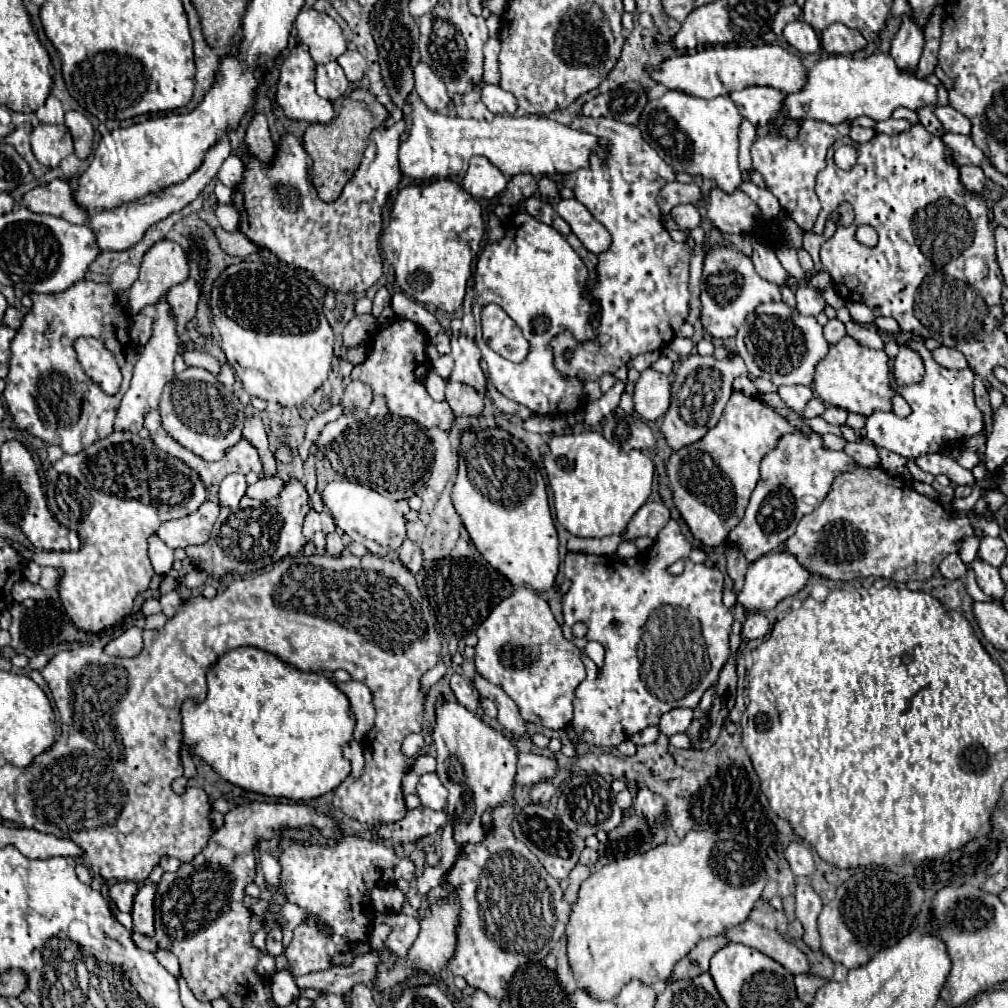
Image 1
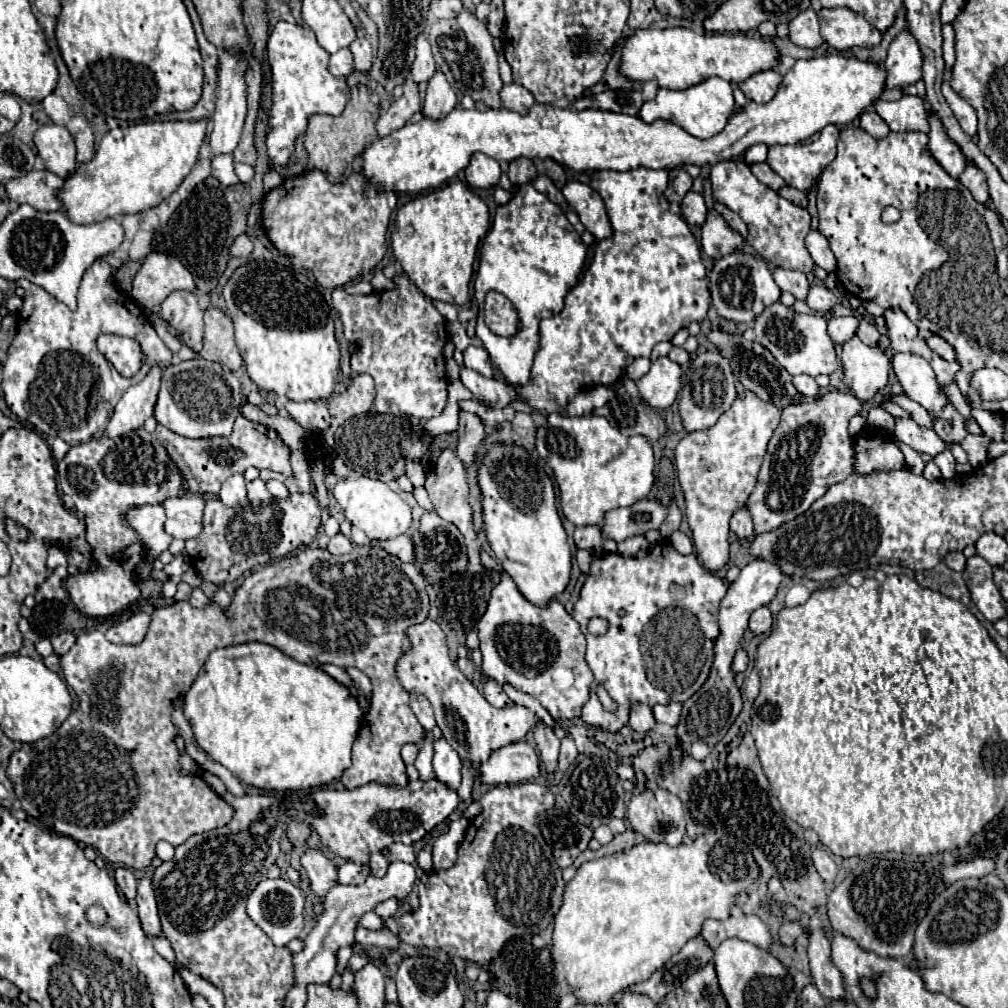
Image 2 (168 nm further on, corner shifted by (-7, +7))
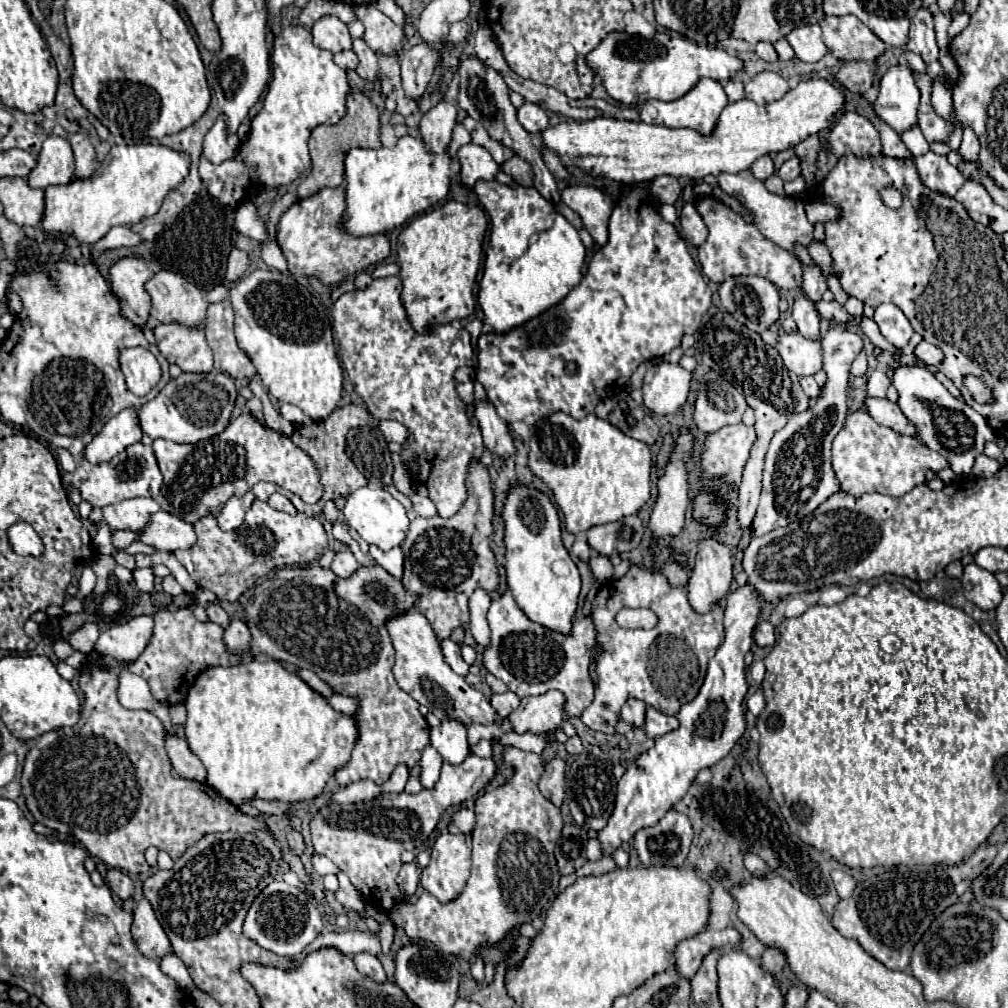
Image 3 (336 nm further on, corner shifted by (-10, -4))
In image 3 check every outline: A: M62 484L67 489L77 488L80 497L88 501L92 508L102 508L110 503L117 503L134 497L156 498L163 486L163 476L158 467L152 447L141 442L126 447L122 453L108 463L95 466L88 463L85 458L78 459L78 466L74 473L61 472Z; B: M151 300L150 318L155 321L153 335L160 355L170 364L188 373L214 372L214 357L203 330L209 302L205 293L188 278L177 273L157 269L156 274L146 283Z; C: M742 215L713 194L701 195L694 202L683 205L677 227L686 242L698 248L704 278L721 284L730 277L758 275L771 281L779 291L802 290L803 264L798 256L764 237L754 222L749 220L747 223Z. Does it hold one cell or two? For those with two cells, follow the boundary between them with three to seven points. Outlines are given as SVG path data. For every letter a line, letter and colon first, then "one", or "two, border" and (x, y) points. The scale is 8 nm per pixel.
A: one
B: two, border (155, 323), (177, 322), (180, 325), (192, 328), (202, 326)
C: two, border (694, 202), (694, 208), (707, 229), (707, 236), (704, 242), (697, 247)

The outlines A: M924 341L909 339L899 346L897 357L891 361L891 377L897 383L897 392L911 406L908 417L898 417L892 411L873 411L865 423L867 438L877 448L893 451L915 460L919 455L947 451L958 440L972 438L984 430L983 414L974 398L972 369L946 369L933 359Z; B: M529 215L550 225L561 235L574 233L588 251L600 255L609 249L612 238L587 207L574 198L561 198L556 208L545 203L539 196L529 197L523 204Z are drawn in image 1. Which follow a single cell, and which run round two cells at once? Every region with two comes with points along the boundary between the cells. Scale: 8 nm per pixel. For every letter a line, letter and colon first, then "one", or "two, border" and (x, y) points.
A: two, border (904, 345), (911, 347), (920, 356), (924, 367), (924, 374), (917, 383), (897, 387)
B: two, border (556, 208), (556, 212), (567, 223), (571, 231)

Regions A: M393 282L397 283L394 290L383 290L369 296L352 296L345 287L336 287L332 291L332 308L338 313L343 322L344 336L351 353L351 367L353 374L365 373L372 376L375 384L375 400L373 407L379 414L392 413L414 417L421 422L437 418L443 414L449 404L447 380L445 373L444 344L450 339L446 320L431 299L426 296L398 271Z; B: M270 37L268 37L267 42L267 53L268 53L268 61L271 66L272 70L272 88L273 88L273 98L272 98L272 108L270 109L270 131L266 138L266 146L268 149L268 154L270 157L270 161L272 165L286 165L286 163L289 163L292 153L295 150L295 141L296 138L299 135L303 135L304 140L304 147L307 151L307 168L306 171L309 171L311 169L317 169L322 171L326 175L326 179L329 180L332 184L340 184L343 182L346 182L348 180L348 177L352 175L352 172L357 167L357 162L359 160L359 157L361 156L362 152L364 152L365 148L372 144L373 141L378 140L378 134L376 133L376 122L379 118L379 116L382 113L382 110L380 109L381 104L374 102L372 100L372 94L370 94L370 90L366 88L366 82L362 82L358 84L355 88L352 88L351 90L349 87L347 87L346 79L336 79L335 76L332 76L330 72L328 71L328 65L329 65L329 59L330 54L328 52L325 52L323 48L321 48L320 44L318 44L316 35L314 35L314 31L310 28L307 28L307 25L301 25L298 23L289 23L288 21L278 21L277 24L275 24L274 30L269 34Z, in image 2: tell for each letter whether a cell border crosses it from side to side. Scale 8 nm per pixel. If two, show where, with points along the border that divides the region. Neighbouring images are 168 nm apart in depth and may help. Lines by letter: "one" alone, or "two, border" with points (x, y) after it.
A: one
B: two, border (350, 90), (342, 111), (337, 115), (315, 113), (307, 121), (303, 135)

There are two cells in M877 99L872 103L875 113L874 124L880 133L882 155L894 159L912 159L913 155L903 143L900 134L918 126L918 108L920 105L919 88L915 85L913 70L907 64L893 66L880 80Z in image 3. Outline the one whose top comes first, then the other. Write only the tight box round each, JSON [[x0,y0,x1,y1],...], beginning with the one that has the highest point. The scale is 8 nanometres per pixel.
[[872,64,919,134],[874,119,913,159]]

